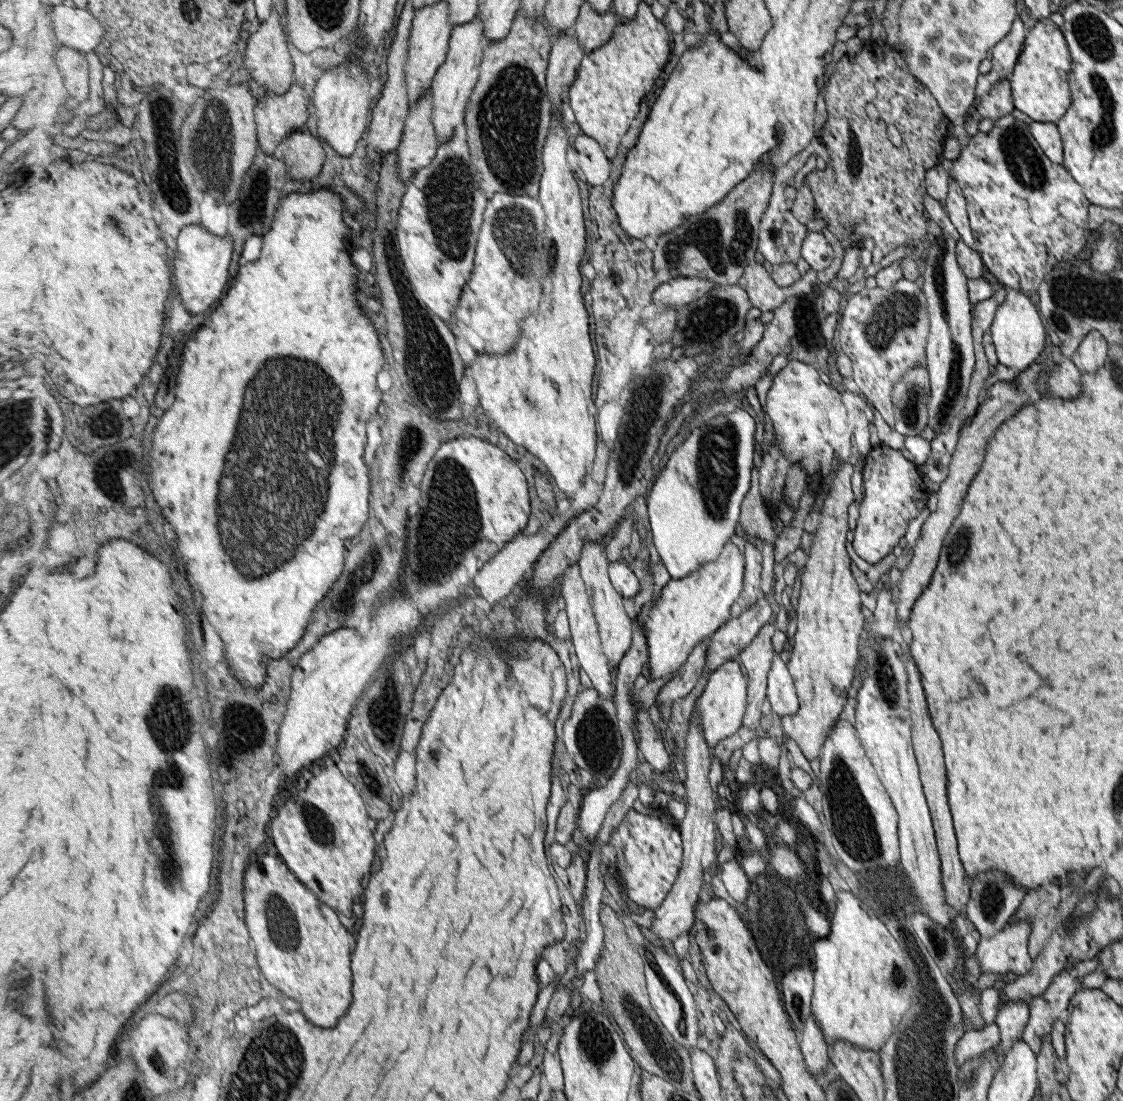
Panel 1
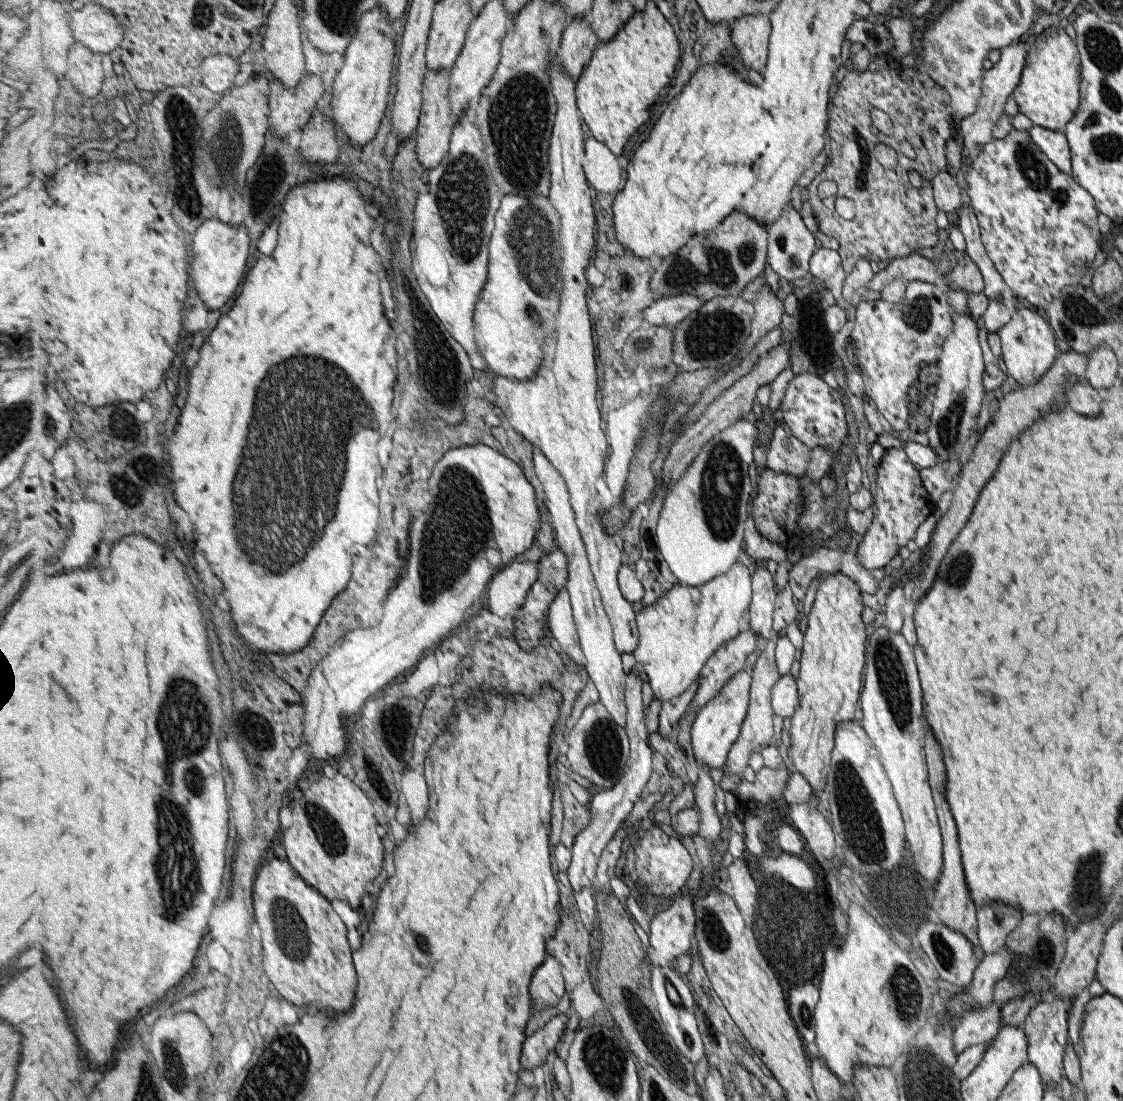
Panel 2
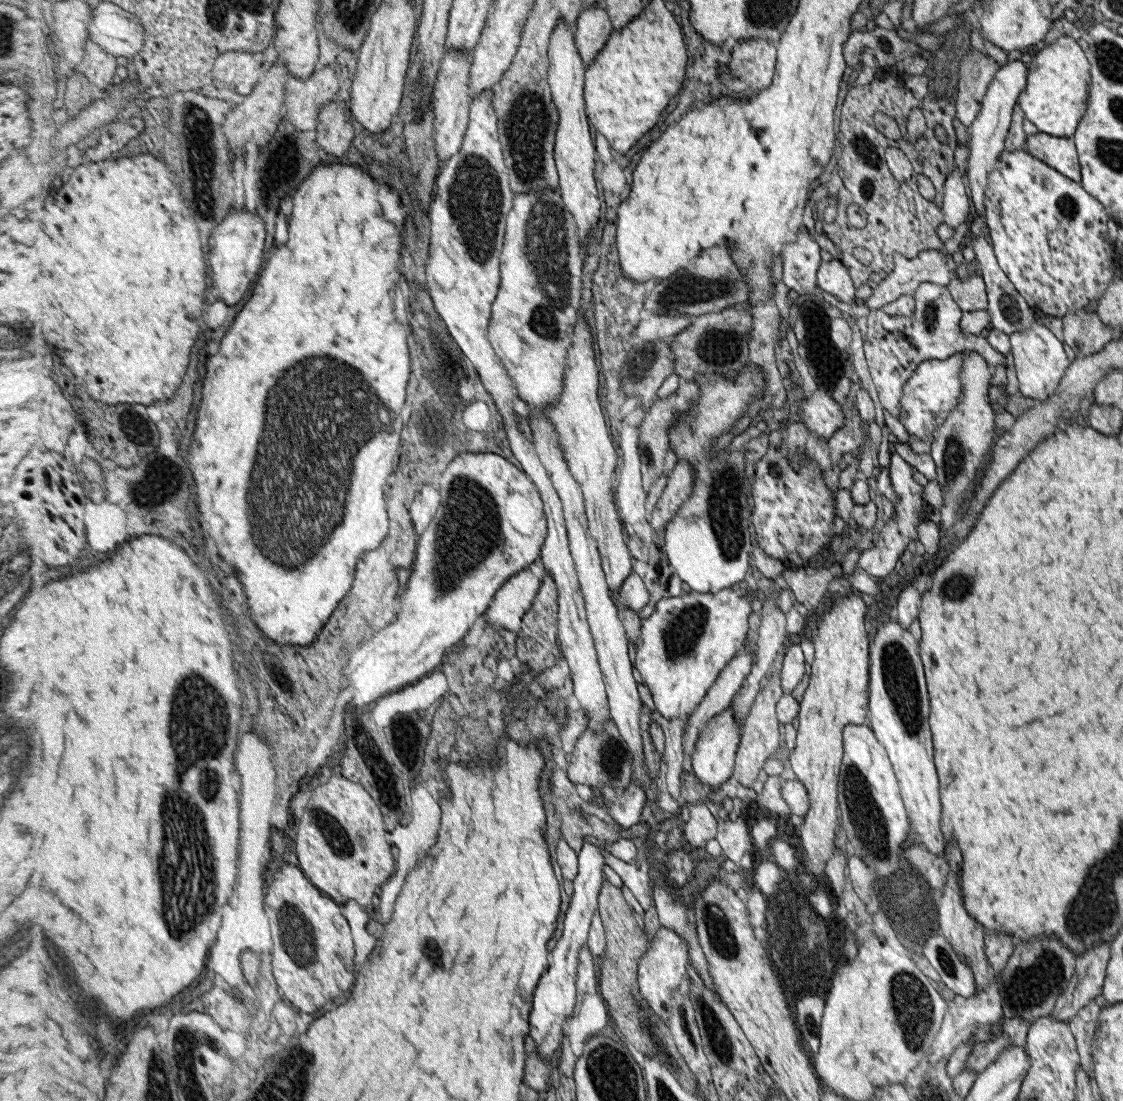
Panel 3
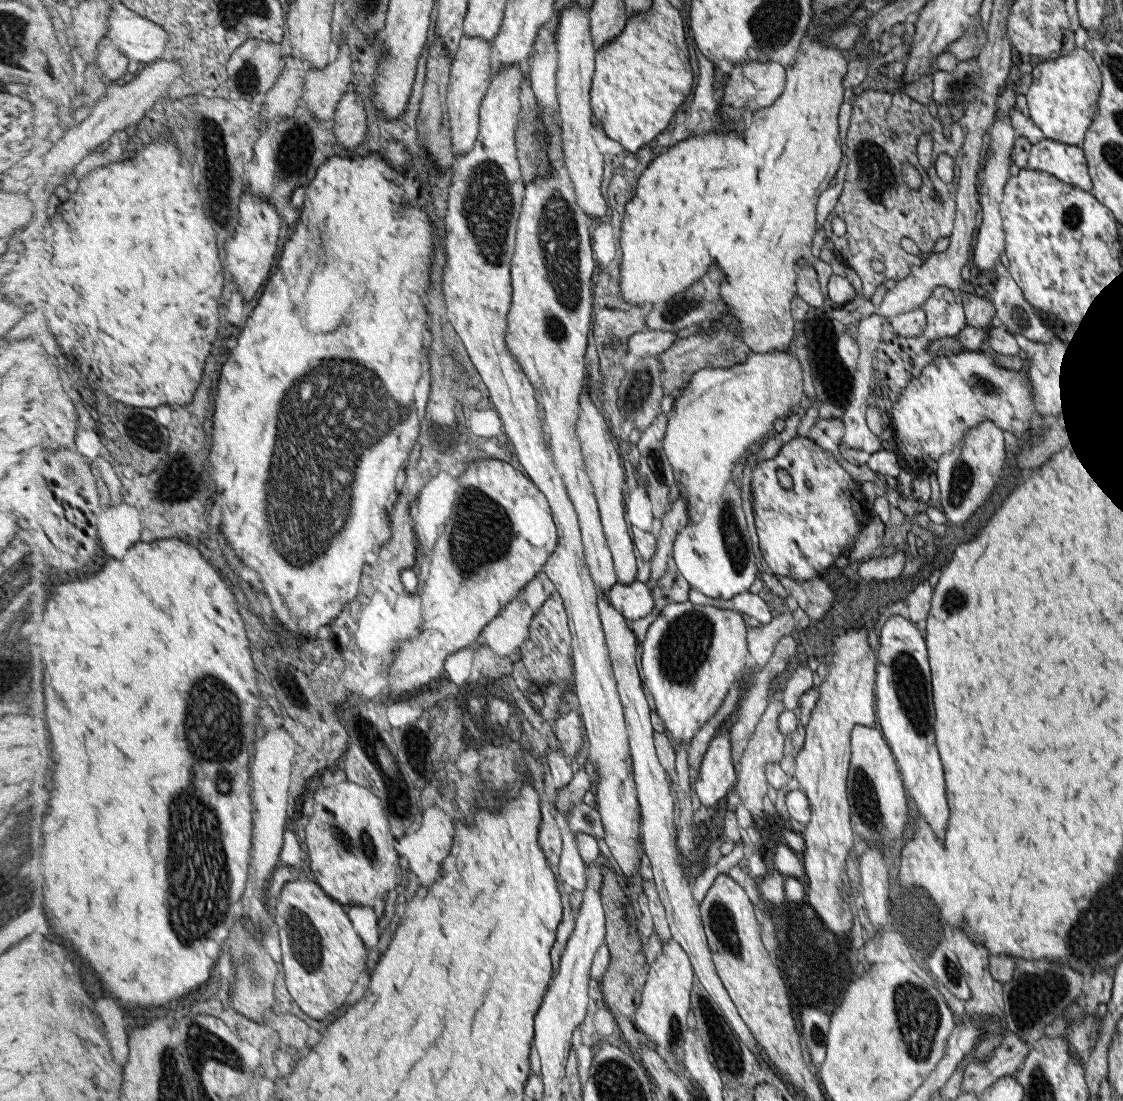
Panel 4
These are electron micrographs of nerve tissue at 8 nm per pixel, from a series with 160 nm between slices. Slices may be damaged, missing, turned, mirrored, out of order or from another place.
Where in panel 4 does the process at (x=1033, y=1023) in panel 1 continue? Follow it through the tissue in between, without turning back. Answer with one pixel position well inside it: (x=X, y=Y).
(x=1055, y=1099)

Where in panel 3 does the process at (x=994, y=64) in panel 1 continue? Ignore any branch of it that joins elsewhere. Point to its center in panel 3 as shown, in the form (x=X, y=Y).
(x=987, y=132)

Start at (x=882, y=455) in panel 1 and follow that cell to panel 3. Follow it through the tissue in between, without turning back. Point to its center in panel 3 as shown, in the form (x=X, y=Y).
(x=910, y=511)

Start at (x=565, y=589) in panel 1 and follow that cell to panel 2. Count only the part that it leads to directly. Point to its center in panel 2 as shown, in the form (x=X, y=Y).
(x=605, y=666)

